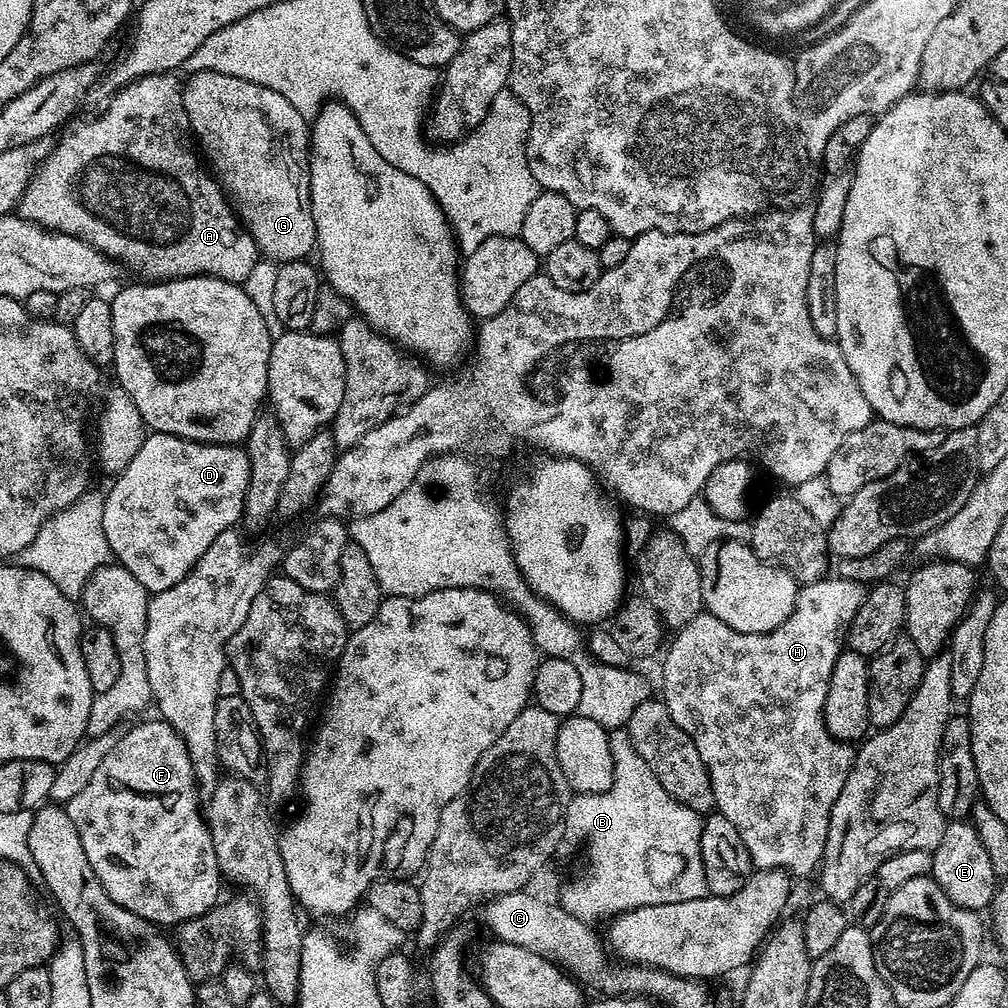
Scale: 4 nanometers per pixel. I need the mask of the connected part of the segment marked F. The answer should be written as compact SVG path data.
M153 718L145 724L134 725L125 736L121 735L110 750L110 754L106 754L106 758L98 762L98 770L94 770L94 778L90 778L88 785L83 787L78 794L74 794L74 798L66 801L66 808L68 808L67 823L73 824L78 830L78 838L82 838L82 850L86 850L86 858L90 858L90 866L98 882L102 882L106 894L110 894L110 898L114 898L118 906L146 918L151 924L157 926L165 926L164 924L179 926L185 920L195 920L197 916L206 914L215 908L221 899L222 873L218 866L218 854L214 854L214 842L208 829L205 813L202 811L202 797L200 789L196 787L196 775L192 769L190 754L186 750L184 739L166 721Z

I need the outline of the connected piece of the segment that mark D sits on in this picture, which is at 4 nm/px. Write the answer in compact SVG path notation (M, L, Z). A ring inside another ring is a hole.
M152 432L145 435L142 450L138 450L138 454L134 454L134 458L130 458L130 466L126 466L126 470L119 472L113 480L116 481L113 482L112 489L107 489L102 510L102 530L106 530L106 542L119 564L126 570L130 570L130 574L134 574L134 578L138 578L138 582L142 582L142 586L149 594L155 594L162 590L170 590L178 582L182 582L182 578L186 578L186 574L190 574L190 570L196 565L198 558L202 558L202 554L206 554L206 550L210 550L210 542L214 542L214 538L218 538L218 534L235 529L241 523L244 515L246 488L250 486L250 458L243 447L234 444L203 444L197 440L187 440L174 434Z

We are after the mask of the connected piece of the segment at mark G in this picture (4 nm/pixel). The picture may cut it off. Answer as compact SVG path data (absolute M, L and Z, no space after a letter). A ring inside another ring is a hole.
M194 72L187 79L184 84L184 105L186 106L188 121L192 127L193 137L198 141L202 152L202 147L204 147L205 153L203 152L203 155L206 157L206 160L206 155L208 155L209 161L207 160L207 163L210 165L210 168L210 163L212 163L213 169L211 168L211 171L214 173L215 179L220 187L224 189L227 199L230 201L236 215L240 218L241 224L244 225L245 230L254 238L256 248L260 252L261 257L273 262L279 262L280 264L311 257L316 247L316 227L314 226L314 214L312 213L312 203L310 202L310 170L308 169L310 159L309 121L302 114L298 114L298 110L294 110L294 106L290 106L290 102L286 102L286 98L282 98L282 94L278 94L261 84L256 84L253 80L234 78L230 74L222 74L221 72Z

